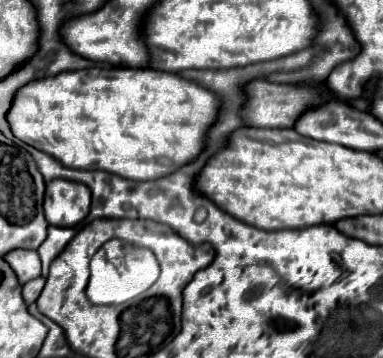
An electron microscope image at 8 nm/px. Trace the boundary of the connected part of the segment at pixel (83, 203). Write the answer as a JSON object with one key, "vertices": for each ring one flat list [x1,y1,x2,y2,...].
{"vertices":[[56,178,46,184,44,214,48,224,72,228,86,218,90,210,90,188,80,182]]}

